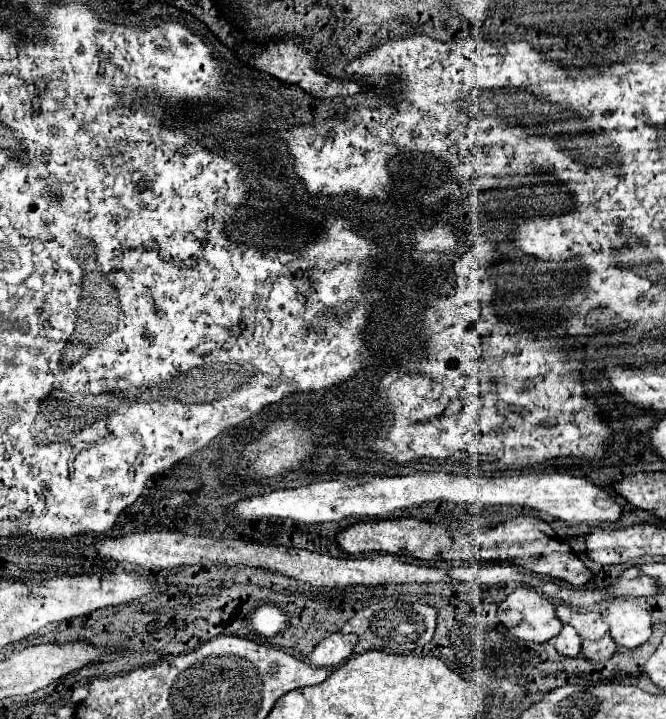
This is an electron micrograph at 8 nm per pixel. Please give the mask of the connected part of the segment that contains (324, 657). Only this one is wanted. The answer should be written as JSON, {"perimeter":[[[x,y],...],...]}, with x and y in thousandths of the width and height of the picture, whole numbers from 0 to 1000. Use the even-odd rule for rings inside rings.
{"perimeter":[[[497,880],[464,908],[464,919],[473,928],[506,928],[527,914],[536,894],[533,880]]]}

